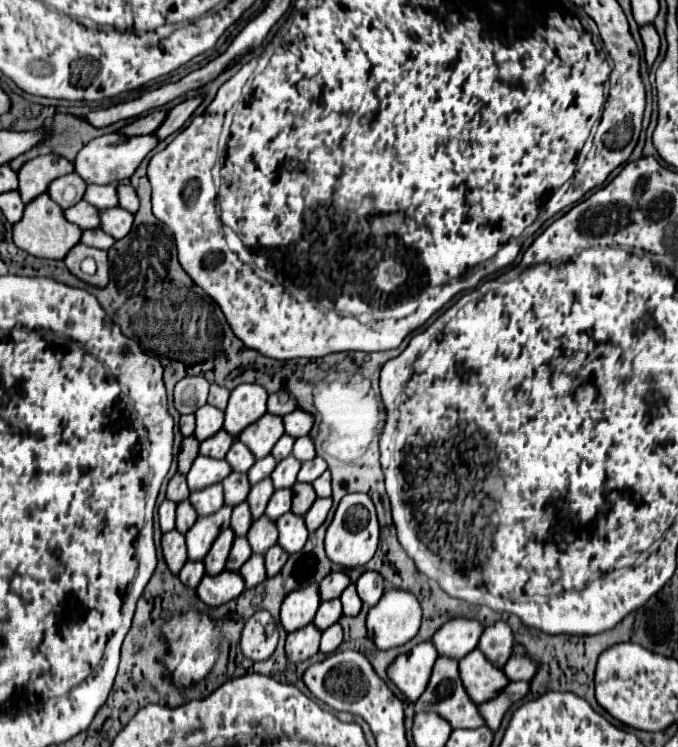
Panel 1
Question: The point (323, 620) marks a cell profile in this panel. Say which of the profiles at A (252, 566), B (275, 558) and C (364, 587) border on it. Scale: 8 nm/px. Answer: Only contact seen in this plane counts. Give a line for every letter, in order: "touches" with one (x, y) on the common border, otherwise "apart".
A: apart
B: apart
C: apart

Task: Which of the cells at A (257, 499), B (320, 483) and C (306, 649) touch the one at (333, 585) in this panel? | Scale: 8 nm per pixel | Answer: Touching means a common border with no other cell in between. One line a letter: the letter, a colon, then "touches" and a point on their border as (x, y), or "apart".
A: apart
B: apart
C: apart

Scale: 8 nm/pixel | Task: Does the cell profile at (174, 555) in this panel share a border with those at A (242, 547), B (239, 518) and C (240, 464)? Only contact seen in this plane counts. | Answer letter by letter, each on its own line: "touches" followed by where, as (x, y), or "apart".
A: apart
B: apart
C: apart

